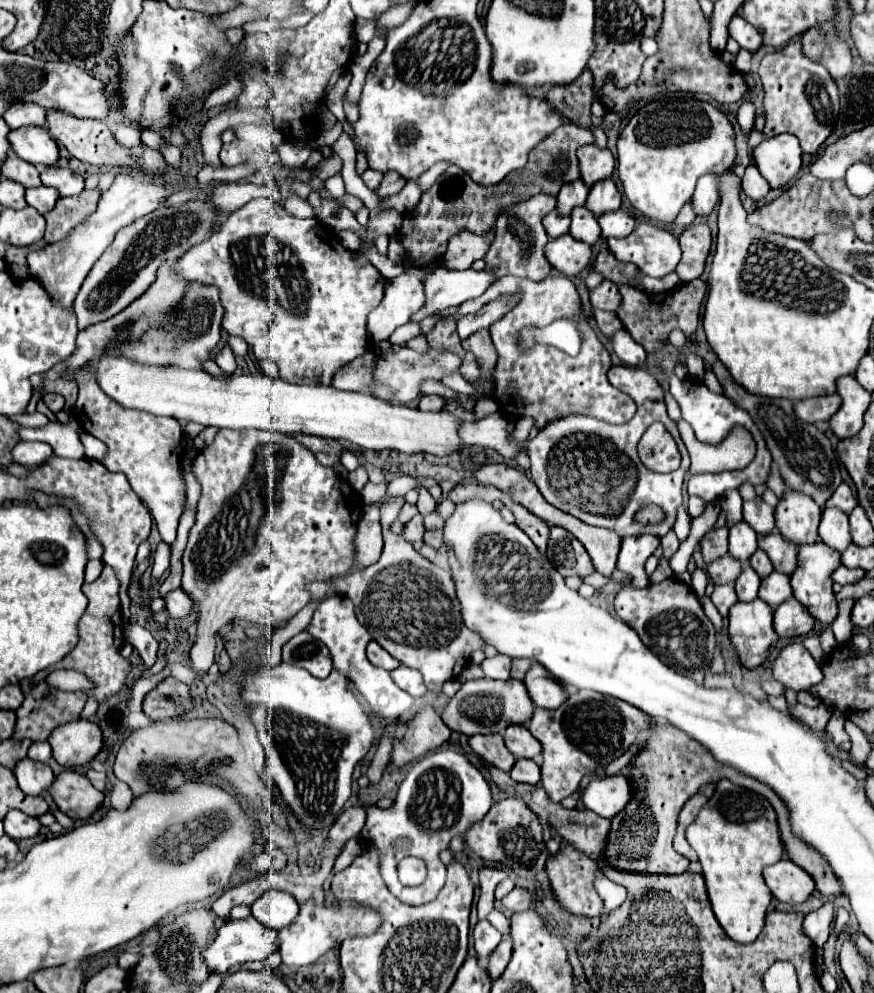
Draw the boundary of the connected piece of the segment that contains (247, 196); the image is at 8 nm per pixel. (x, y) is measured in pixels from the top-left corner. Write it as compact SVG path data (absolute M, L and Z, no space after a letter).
M233 182L233 184L215 184L211 190L211 202L215 204L217 210L221 210L225 216L231 212L239 210L253 198L271 198L277 206L283 206L281 192L275 184L269 186L257 186L257 184L247 184L247 182Z

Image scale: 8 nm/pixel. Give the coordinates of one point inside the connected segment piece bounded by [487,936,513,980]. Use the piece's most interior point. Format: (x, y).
(500, 957)

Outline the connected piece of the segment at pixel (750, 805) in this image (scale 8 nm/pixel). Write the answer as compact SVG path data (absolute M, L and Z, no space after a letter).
M721 780L715 786L715 794L697 814L697 820L687 828L687 842L703 866L707 894L721 928L735 942L753 942L763 930L765 912L771 902L771 892L761 872L783 856L773 806L767 798L729 780Z

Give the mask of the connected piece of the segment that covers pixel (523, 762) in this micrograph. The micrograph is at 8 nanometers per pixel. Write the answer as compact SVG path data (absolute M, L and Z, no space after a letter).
M521 758L515 762L515 766L511 768L511 778L515 782L525 782L525 784L537 784L539 782L539 766L535 760L529 758Z

